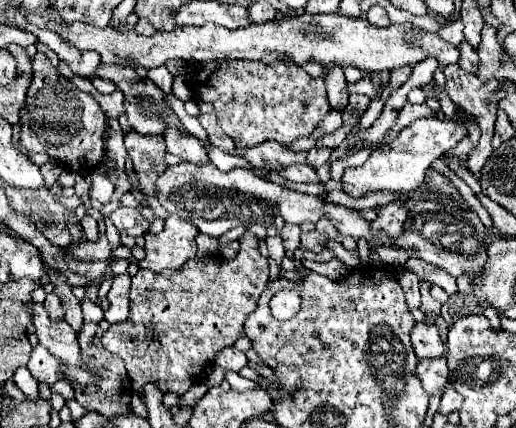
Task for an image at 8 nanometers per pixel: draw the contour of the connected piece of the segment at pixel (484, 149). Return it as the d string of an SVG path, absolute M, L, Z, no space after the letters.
M449 64L447 68L443 68L443 74L447 78L447 94L451 96L451 100L463 108L465 112L473 114L479 122L479 128L481 128L481 140L479 140L479 146L471 152L469 156L469 170L479 176L479 170L483 168L485 160L491 156L493 148L491 148L491 138L493 138L493 124L495 124L495 118L497 118L497 106L491 104L491 96L495 96L495 88L499 88L499 82L497 80L479 80L477 74L471 74L471 72L463 72L463 68L459 68L457 64Z

